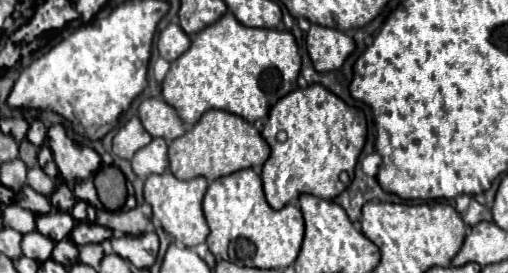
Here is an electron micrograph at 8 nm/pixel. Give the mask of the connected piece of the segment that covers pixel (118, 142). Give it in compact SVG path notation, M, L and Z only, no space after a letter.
M134 116L118 130L118 134L112 140L112 152L124 160L130 160L140 148L144 148L152 136L144 130L140 120Z

